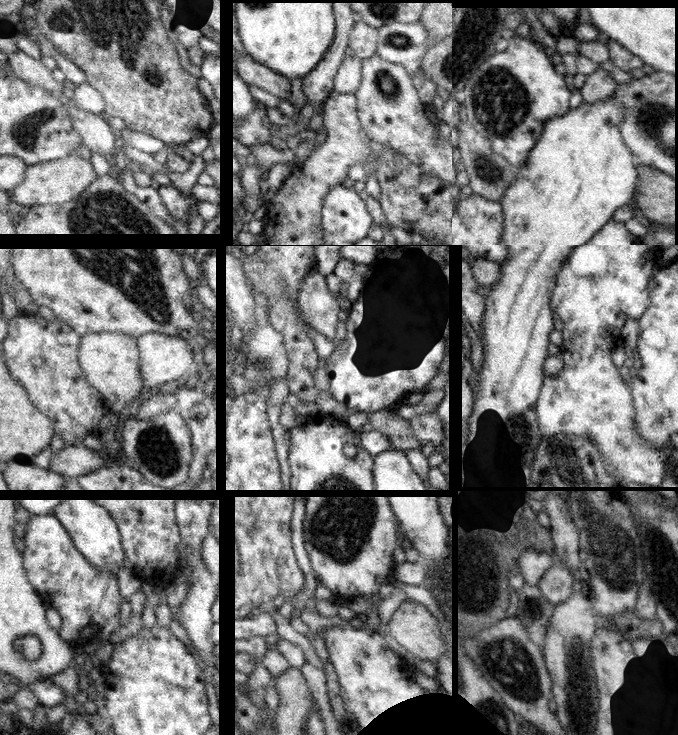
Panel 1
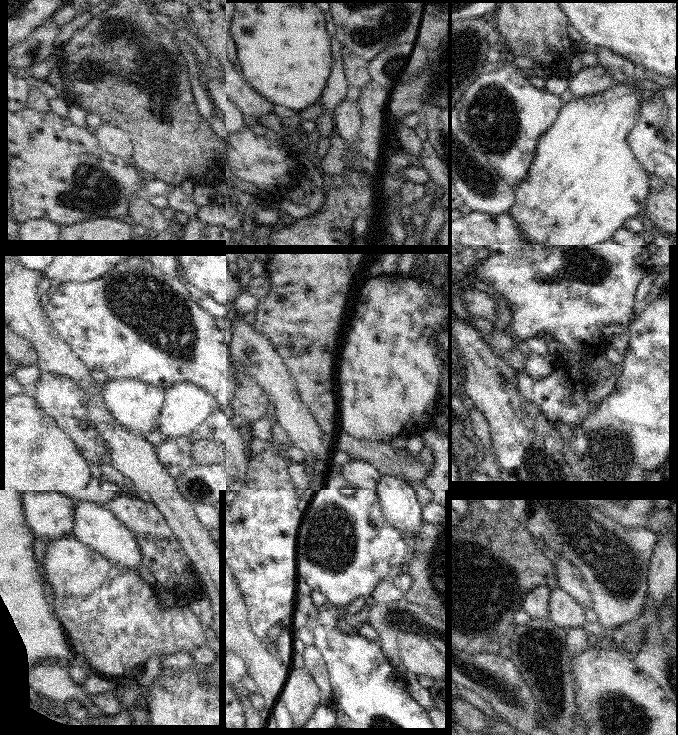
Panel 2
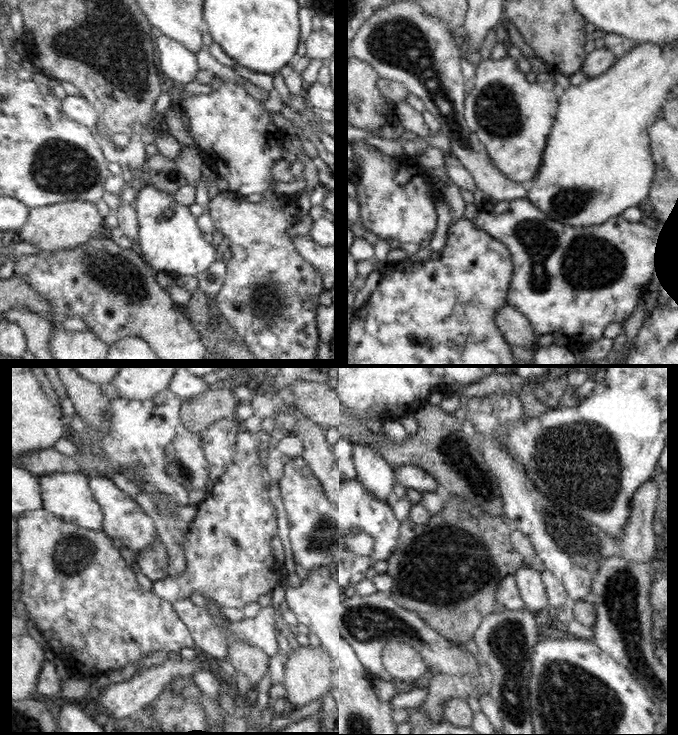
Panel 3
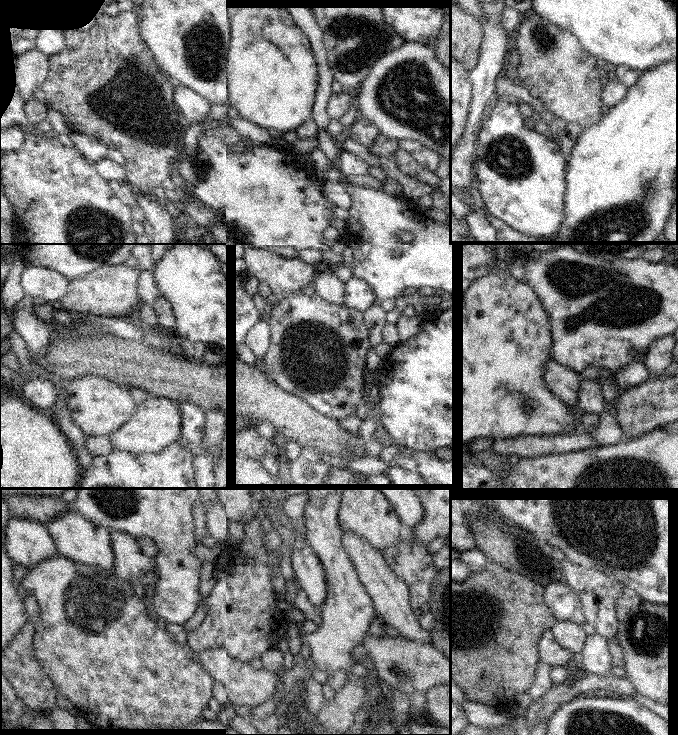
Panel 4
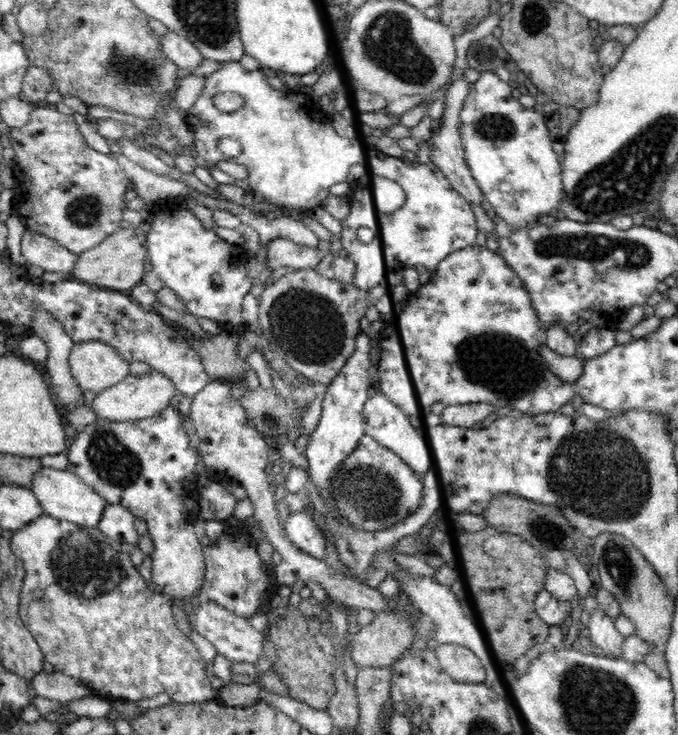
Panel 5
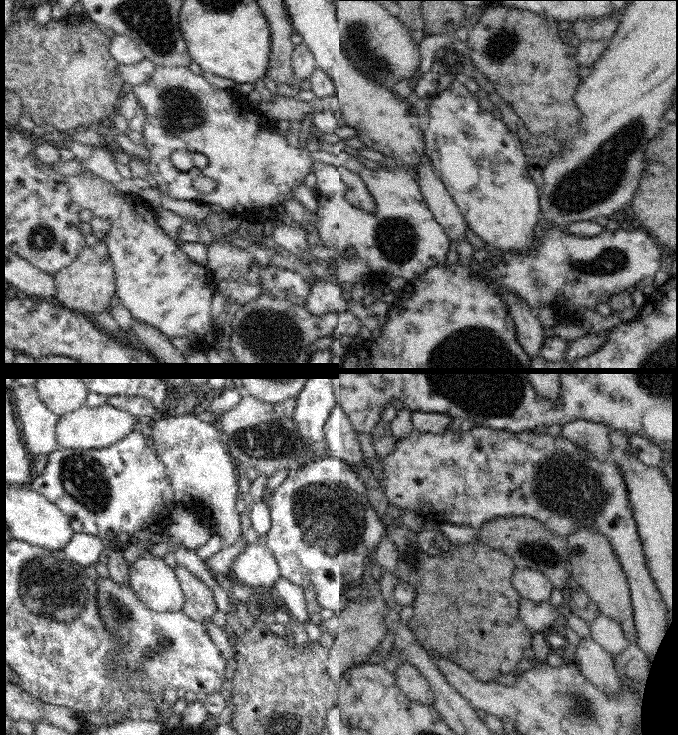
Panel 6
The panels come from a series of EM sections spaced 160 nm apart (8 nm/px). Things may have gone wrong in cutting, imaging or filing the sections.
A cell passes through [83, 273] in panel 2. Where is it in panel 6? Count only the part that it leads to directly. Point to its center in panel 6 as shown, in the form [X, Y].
[89, 286]

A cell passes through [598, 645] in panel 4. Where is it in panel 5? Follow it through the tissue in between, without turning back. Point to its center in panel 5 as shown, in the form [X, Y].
[601, 629]

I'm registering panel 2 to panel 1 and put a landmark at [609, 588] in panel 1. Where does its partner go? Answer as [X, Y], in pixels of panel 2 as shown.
[617, 613]

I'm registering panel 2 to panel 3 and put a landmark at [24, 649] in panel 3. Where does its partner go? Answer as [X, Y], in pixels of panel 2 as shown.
[48, 667]

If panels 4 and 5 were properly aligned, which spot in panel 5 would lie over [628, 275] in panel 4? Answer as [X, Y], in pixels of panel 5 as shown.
[604, 242]

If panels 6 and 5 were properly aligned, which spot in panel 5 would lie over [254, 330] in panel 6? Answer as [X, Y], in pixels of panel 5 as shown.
[287, 319]

